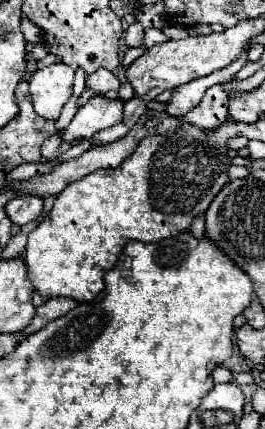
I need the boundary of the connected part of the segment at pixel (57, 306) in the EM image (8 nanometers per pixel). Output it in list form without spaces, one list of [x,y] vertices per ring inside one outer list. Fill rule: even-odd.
[[[50,298],[50,300],[46,300],[40,308],[36,308],[36,316],[34,316],[34,320],[30,322],[30,326],[24,328],[24,334],[26,334],[26,336],[28,336],[28,334],[34,334],[36,330],[44,328],[48,322],[52,322],[52,320],[68,314],[76,304],[78,304],[78,302],[72,300],[72,298]]]

